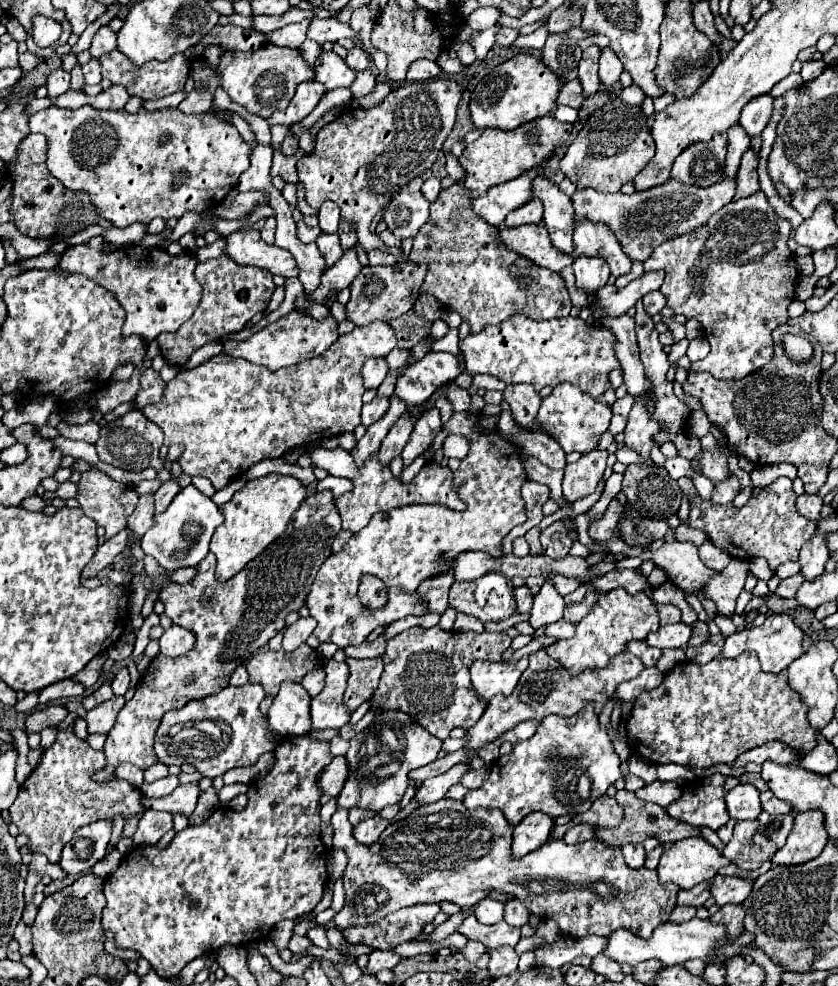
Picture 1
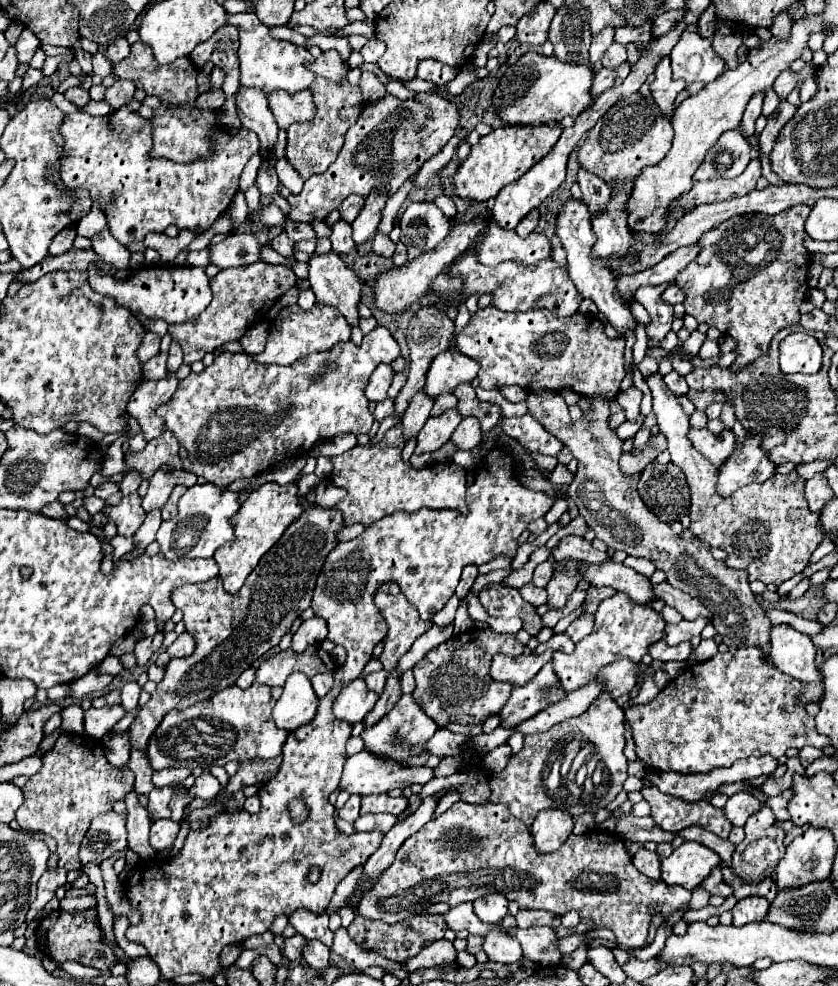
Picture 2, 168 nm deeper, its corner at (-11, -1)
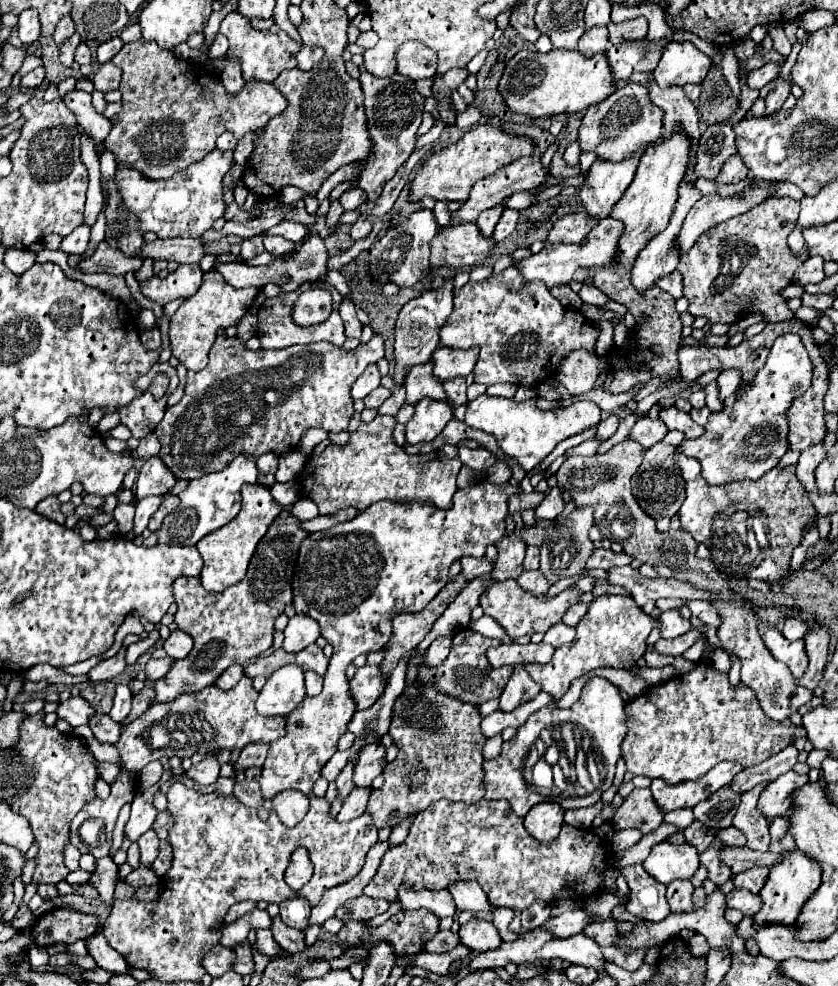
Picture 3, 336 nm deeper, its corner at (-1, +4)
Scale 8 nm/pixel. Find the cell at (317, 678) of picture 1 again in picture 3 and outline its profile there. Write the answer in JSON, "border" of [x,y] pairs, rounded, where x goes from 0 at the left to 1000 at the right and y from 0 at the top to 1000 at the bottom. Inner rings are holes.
{"border":[[[364,682],[364,694],[366,694],[366,706],[378,706],[385,698],[385,686],[378,682]]]}

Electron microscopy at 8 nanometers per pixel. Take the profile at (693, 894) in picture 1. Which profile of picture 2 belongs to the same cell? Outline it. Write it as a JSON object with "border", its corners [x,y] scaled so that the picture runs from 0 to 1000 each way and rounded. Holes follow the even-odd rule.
{"border":[[[856,877],[851,883],[848,883],[848,887],[839,894],[839,898],[837,898],[841,904],[846,904],[848,908],[863,908],[863,910],[868,910],[868,908],[872,908],[875,906],[875,902],[863,894],[863,885],[860,885],[860,877]]]}

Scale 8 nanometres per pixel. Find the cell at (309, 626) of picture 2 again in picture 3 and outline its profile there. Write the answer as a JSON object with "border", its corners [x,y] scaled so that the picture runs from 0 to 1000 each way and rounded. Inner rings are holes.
{"border":[[[354,623],[354,625],[345,627],[345,633],[338,641],[340,641],[338,659],[340,661],[352,661],[352,659],[359,661],[362,657],[366,657],[369,653],[374,653],[381,647],[381,633],[371,625]]]}

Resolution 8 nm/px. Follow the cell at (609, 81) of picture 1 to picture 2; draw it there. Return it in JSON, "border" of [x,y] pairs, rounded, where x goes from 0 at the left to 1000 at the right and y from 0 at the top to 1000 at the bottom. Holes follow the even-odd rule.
{"border":[[[732,44],[722,54],[720,54],[720,68],[727,68],[727,70],[734,70],[739,68],[743,62],[748,62],[748,52],[743,46],[739,44]]]}

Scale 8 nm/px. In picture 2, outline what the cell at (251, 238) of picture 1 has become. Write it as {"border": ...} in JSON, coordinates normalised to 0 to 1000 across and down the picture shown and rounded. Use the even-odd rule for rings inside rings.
{"border":[[[273,236],[264,246],[249,248],[249,267],[261,273],[300,269],[309,265],[309,253],[302,236]]]}

